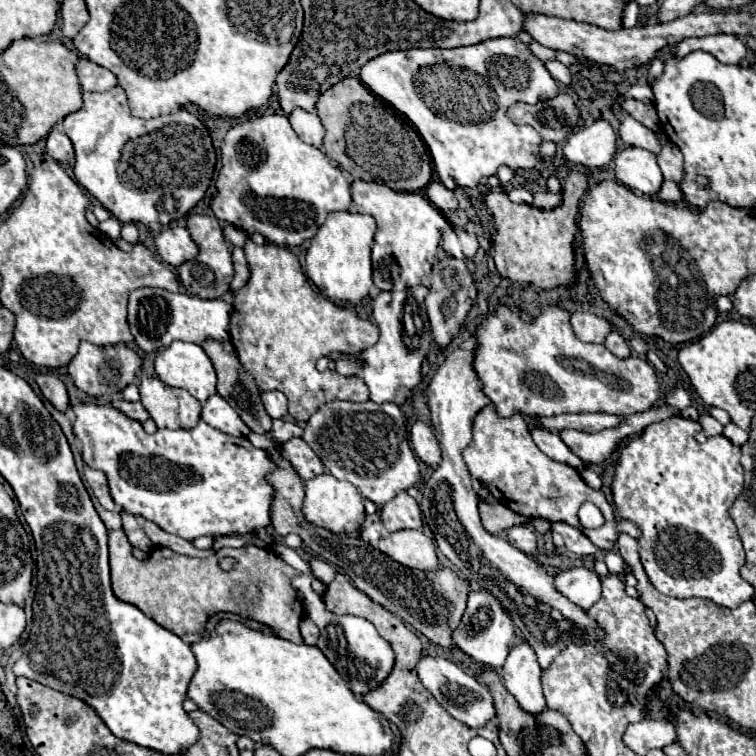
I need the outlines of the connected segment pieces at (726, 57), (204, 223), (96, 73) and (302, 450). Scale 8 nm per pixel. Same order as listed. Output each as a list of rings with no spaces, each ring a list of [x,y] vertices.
[[[716,33],[716,35],[704,35],[704,37],[688,37],[682,39],[676,45],[674,57],[684,57],[692,51],[706,51],[710,55],[714,55],[720,63],[726,65],[738,65],[746,59],[746,45],[740,37],[736,35],[726,35],[726,33]]]
[[[190,215],[186,221],[186,229],[190,231],[192,241],[198,245],[198,255],[180,267],[176,267],[180,283],[186,287],[190,295],[202,299],[218,299],[230,291],[230,279],[234,277],[230,247],[222,237],[222,227],[214,215]]]
[[[80,59],[76,65],[78,79],[84,91],[108,91],[118,85],[118,79],[112,71],[100,67],[98,63],[92,63],[88,59]]]
[[[296,437],[292,441],[286,441],[282,445],[282,453],[284,453],[284,459],[294,465],[294,469],[300,473],[302,479],[312,479],[324,473],[322,461],[316,457],[316,453],[308,447],[304,439]]]

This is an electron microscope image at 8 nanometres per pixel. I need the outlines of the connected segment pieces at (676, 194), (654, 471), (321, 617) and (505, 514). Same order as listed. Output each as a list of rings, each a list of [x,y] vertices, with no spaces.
[[[664,181],[662,183],[662,189],[658,193],[658,199],[660,201],[666,201],[666,203],[680,203],[682,201],[680,187],[674,181]]]
[[[674,415],[648,425],[640,435],[626,441],[620,449],[618,467],[614,471],[612,499],[618,517],[630,519],[640,527],[640,559],[652,585],[660,593],[678,599],[702,597],[726,609],[736,609],[754,597],[754,587],[740,577],[744,549],[736,525],[728,515],[728,509],[742,493],[742,487],[740,447],[732,445],[724,435],[704,437],[698,421]]]
[[[274,544],[273,550],[290,566],[301,571],[300,577],[296,577],[296,581],[292,581],[292,587],[302,591],[302,603],[306,605],[306,615],[320,629],[320,637],[316,641],[316,647],[328,657],[328,661],[334,665],[334,669],[350,683],[354,693],[366,695],[368,691],[376,689],[376,685],[380,685],[380,681],[384,681],[384,677],[388,677],[388,673],[392,671],[392,665],[394,665],[394,653],[392,653],[392,647],[388,645],[388,641],[384,641],[376,633],[374,625],[370,621],[364,621],[362,617],[352,617],[352,615],[340,617],[340,615],[328,613],[322,597],[310,589],[310,583],[308,583],[310,575],[306,575],[305,572],[308,563],[301,559],[295,550],[284,544]]]
[[[478,503],[478,509],[480,509],[480,519],[482,519],[484,529],[492,535],[498,535],[514,525],[528,525],[530,523],[528,517],[512,513],[508,507],[504,507],[500,503],[496,503],[496,505]]]

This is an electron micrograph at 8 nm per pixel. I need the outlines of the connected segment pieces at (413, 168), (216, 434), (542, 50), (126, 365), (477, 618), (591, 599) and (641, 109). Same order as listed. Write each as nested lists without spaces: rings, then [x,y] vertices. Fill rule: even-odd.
[[[346,77],[332,85],[328,91],[324,91],[316,103],[318,117],[326,129],[324,137],[324,153],[340,163],[342,169],[346,169],[354,179],[360,181],[376,181],[382,183],[394,191],[420,191],[424,189],[432,179],[432,157],[428,153],[428,147],[422,147],[422,139],[414,125],[406,119],[406,123],[396,123],[394,113],[390,111],[390,105],[370,93],[364,83],[358,77]]]
[[[82,403],[82,405],[76,405],[74,407],[74,423],[72,423],[72,429],[74,429],[74,435],[76,439],[80,441],[82,445],[82,459],[88,467],[92,469],[100,469],[106,473],[106,479],[108,479],[108,487],[110,487],[110,495],[114,499],[116,505],[120,505],[124,511],[132,513],[132,515],[138,515],[138,517],[144,517],[152,523],[156,523],[160,529],[168,531],[168,533],[174,533],[182,539],[188,539],[188,541],[194,541],[202,535],[214,535],[214,537],[222,537],[222,535],[250,535],[250,533],[256,533],[264,527],[268,527],[268,521],[270,521],[270,503],[272,503],[272,487],[264,481],[264,475],[268,471],[272,471],[272,461],[268,459],[268,455],[262,451],[262,449],[254,449],[252,445],[240,445],[236,443],[232,437],[228,437],[226,433],[220,433],[218,429],[212,429],[208,423],[200,421],[194,429],[178,429],[178,431],[172,431],[172,429],[158,429],[154,435],[148,435],[142,425],[130,417],[126,417],[122,411],[110,407],[110,405],[94,405],[94,403]]]
[[[536,41],[530,45],[530,49],[532,49],[532,53],[534,53],[538,59],[542,59],[542,61],[554,61],[554,59],[556,59],[556,51],[554,51],[554,49],[548,49],[548,47],[544,47],[544,45],[536,43]]]
[[[82,341],[78,353],[74,355],[74,359],[68,365],[68,373],[74,379],[74,385],[78,391],[92,395],[92,397],[114,397],[128,383],[134,381],[136,373],[140,371],[140,365],[142,365],[140,355],[126,345],[98,347],[88,341]]]
[[[480,589],[480,591],[470,593],[466,613],[462,617],[460,629],[456,629],[456,633],[454,633],[454,639],[456,639],[458,647],[466,655],[470,655],[474,661],[484,663],[486,667],[498,669],[500,665],[504,665],[504,657],[508,655],[512,641],[516,641],[516,635],[514,635],[514,623],[512,623],[510,615],[506,613],[506,609],[502,607],[502,603],[490,591]]]
[[[574,567],[556,575],[554,587],[580,609],[590,609],[600,599],[600,579],[594,571],[584,567]]]
[[[626,99],[622,103],[622,107],[624,107],[626,113],[636,117],[648,129],[652,129],[652,131],[660,129],[660,123],[658,123],[658,117],[656,117],[656,109],[654,109],[652,103],[640,103],[640,101],[634,101],[634,99]]]

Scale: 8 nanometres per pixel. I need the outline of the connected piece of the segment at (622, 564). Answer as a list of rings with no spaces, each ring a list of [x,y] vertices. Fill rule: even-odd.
[[[608,551],[604,555],[604,563],[606,563],[606,567],[608,567],[608,571],[612,575],[622,575],[622,573],[626,575],[626,573],[630,573],[630,565],[618,553],[614,553],[614,551]]]

